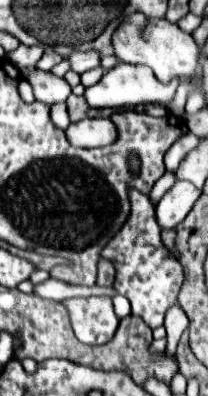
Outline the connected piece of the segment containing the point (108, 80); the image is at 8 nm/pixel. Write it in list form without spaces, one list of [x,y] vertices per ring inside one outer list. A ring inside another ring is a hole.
[[[120,63],[114,69],[106,71],[104,77],[86,89],[84,97],[88,101],[90,107],[134,107],[134,105],[142,105],[142,103],[160,103],[166,105],[174,93],[176,93],[178,81],[170,81],[170,83],[160,83],[152,71],[140,71],[140,67],[136,65],[126,65]]]

